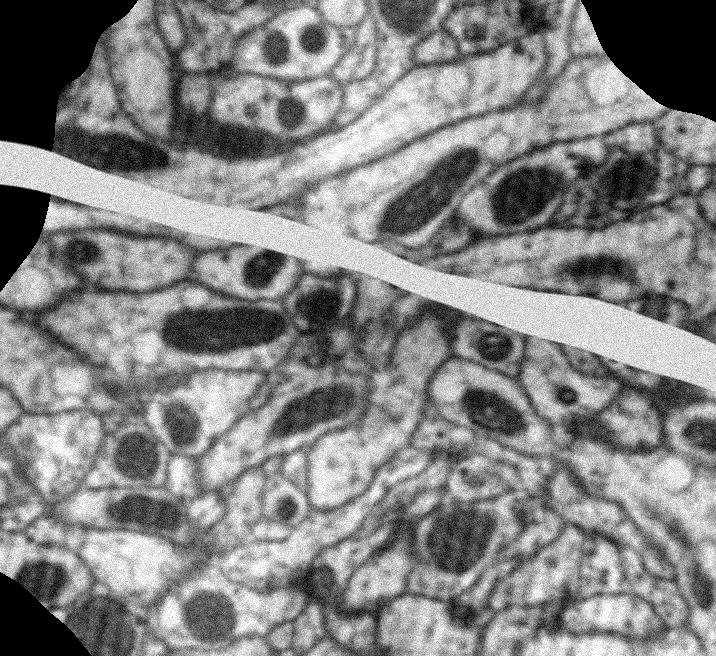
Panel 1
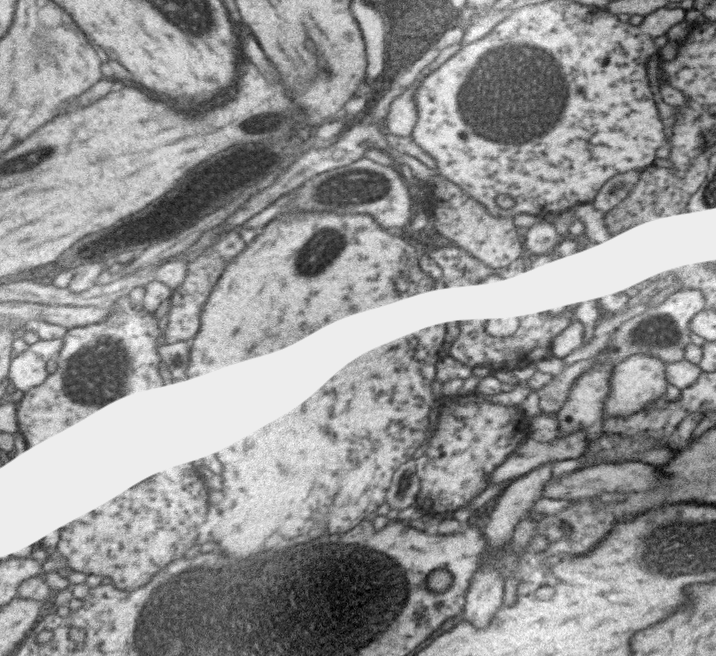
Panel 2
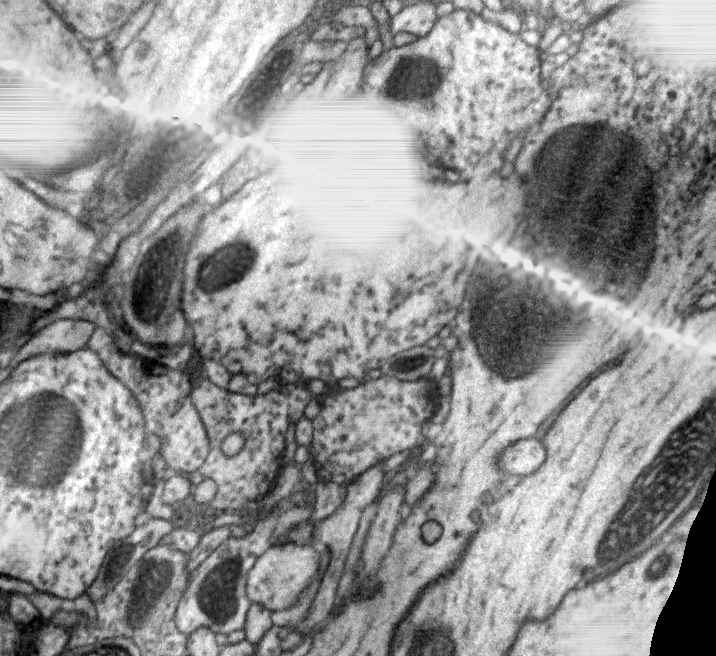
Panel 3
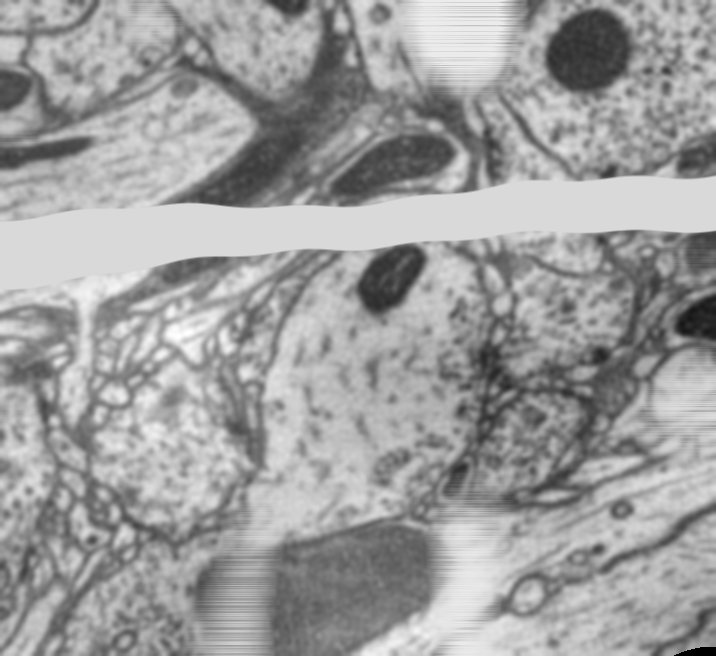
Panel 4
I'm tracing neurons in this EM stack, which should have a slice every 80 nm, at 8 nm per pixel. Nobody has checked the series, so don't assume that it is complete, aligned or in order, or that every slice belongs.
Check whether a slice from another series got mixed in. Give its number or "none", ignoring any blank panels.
1

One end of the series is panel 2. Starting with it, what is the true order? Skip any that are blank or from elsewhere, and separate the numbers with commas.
2, 3, 4

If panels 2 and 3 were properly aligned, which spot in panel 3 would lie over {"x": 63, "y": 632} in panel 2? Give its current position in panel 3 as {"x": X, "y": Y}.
{"x": 603, "y": 46}

